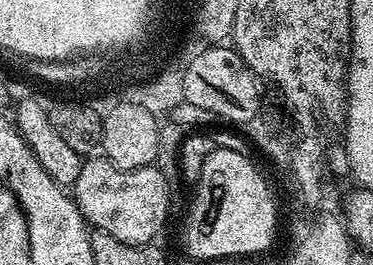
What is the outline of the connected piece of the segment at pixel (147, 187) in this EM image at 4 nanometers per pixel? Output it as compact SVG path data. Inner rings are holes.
M94 155L83 160L80 175L72 186L72 196L87 226L112 235L112 239L125 245L149 246L153 242L150 240L165 227L170 213L168 182L166 173L154 165L121 169L105 156Z

